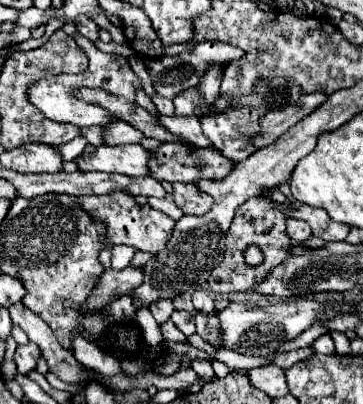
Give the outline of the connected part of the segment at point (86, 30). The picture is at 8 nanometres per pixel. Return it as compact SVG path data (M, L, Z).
M76 19L76 31L84 37L88 37L90 41L98 39L98 25L92 19Z

